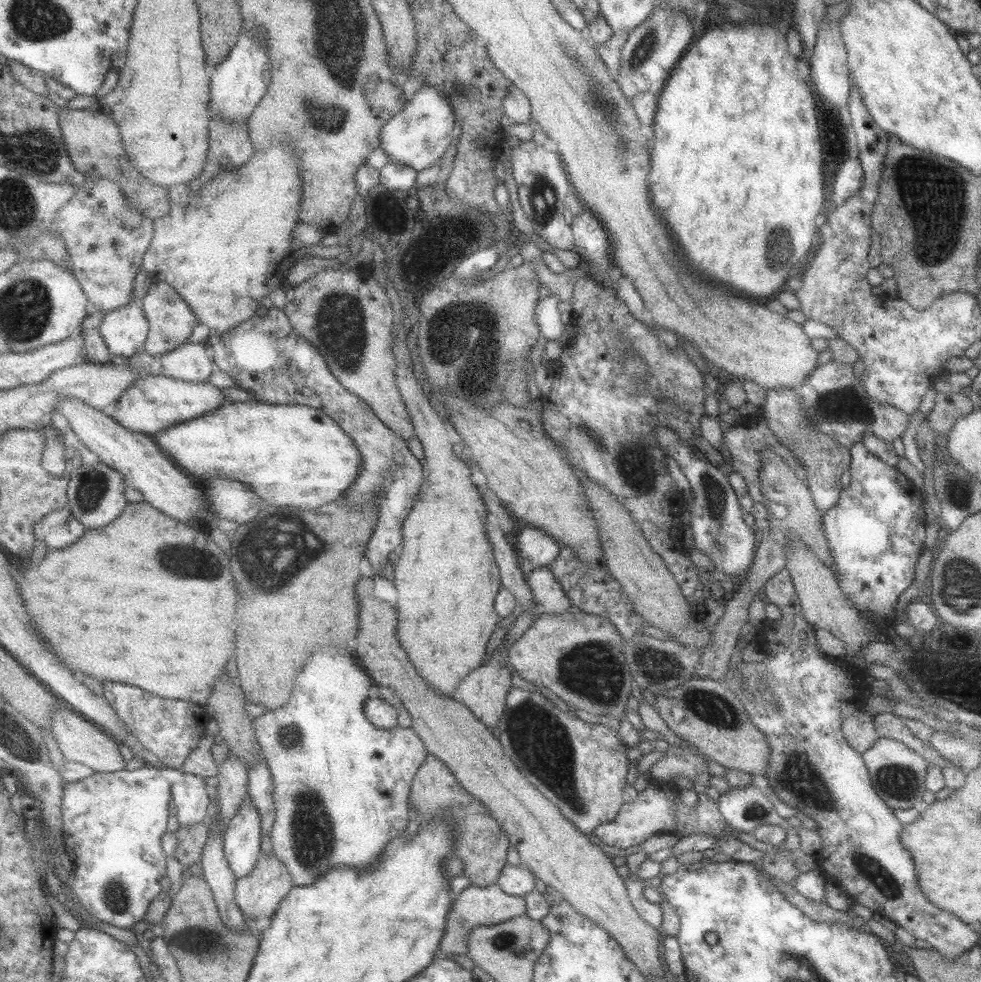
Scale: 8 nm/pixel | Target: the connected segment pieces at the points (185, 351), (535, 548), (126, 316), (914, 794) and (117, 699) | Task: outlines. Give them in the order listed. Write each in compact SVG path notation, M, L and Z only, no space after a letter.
M188 342L179 349L161 356L159 366L161 373L166 376L188 382L206 382L217 368L215 354L215 349L206 342Z
M530 525L519 537L518 552L535 566L552 565L562 554L563 546L545 528Z
M142 302L106 314L100 328L114 355L129 358L147 349L151 322Z
M879 738L870 749L862 753L862 757L869 771L872 787L888 807L893 810L908 810L913 807L919 811L923 809L922 795L927 791L926 774L930 766L920 757L920 754L898 740Z
M106 682L104 696L119 710L127 722L129 730L138 739L142 749L147 751L155 762L172 769L183 770L186 762L196 752L206 737L208 724L214 718L208 715L207 705L194 701L166 698L137 686L120 682Z

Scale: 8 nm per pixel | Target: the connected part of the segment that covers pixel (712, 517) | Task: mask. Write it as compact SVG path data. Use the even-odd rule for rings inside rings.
M657 426L655 431L668 456L676 460L690 483L693 500L690 501L688 510L691 513L694 548L710 557L716 570L722 572L723 578L736 581L734 576L744 576L751 569L757 551L753 527L748 526L742 516L744 510L738 495L723 470L713 466L692 440L683 442L667 426Z

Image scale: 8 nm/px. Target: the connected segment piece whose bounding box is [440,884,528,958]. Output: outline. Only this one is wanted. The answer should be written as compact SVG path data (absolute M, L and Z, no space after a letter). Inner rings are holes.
M500 884L488 887L470 885L454 902L440 955L446 958L453 958L455 954L470 956L470 936L476 928L482 925L502 924L513 918L522 917L526 915L526 912L528 912L528 900L522 896L508 894Z

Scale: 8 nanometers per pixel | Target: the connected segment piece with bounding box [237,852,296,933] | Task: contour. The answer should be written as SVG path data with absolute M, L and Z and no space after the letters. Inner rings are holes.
M275 853L271 856L263 855L256 870L250 877L240 879L237 888L237 903L241 906L246 916L250 916L256 922L259 933L269 930L272 918L278 912L280 905L296 888L296 879L292 876L291 870L278 858Z

